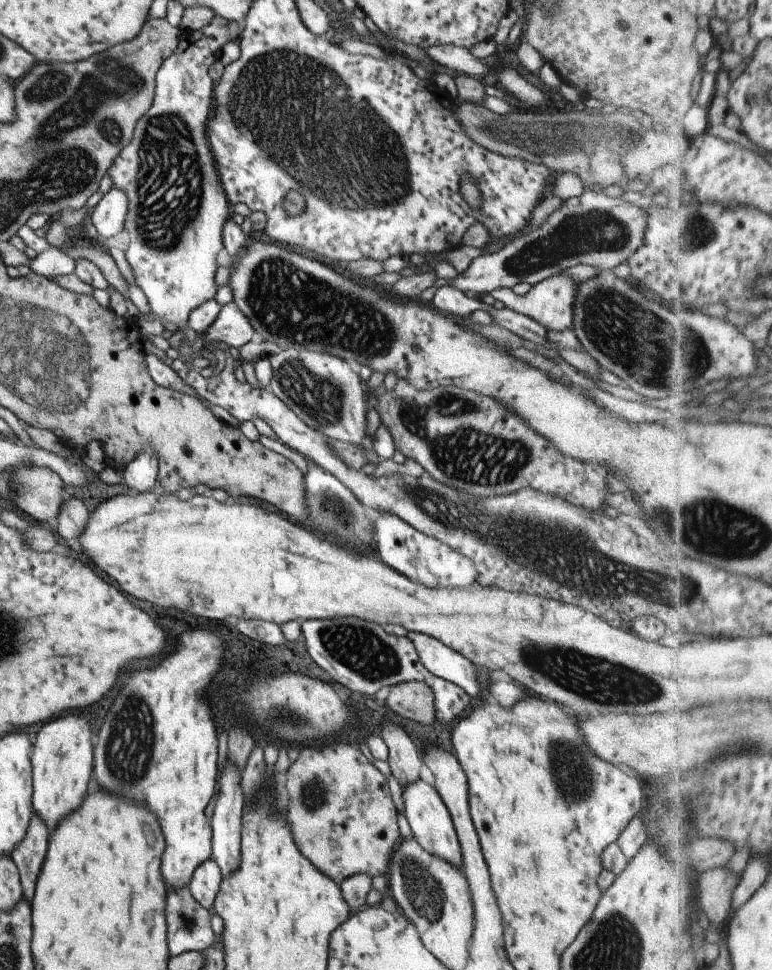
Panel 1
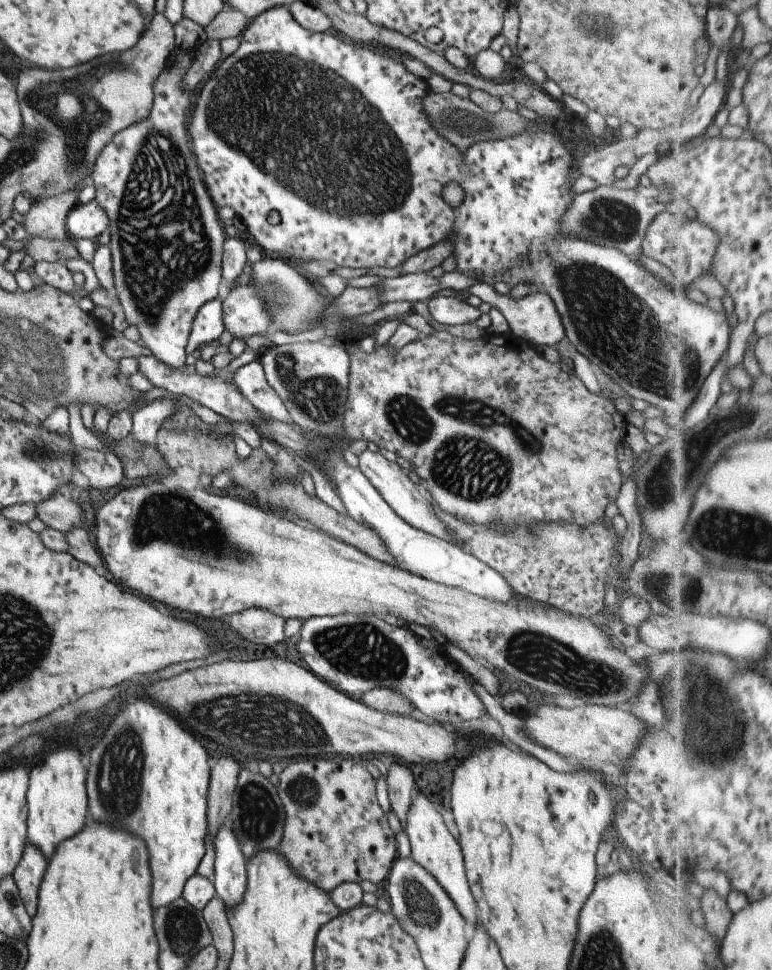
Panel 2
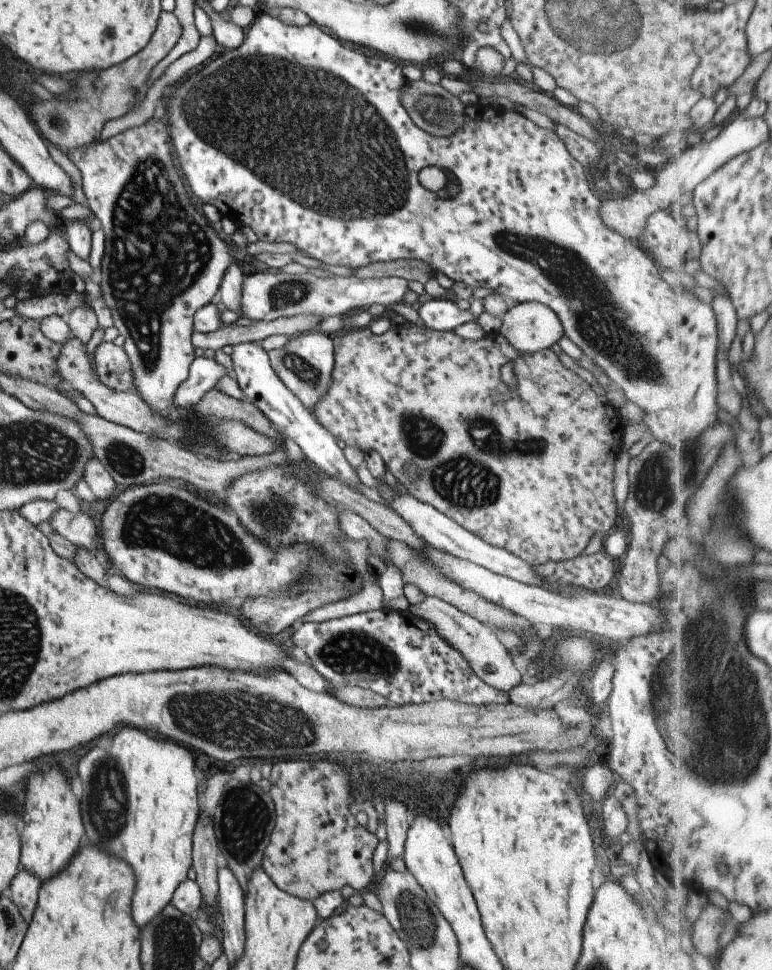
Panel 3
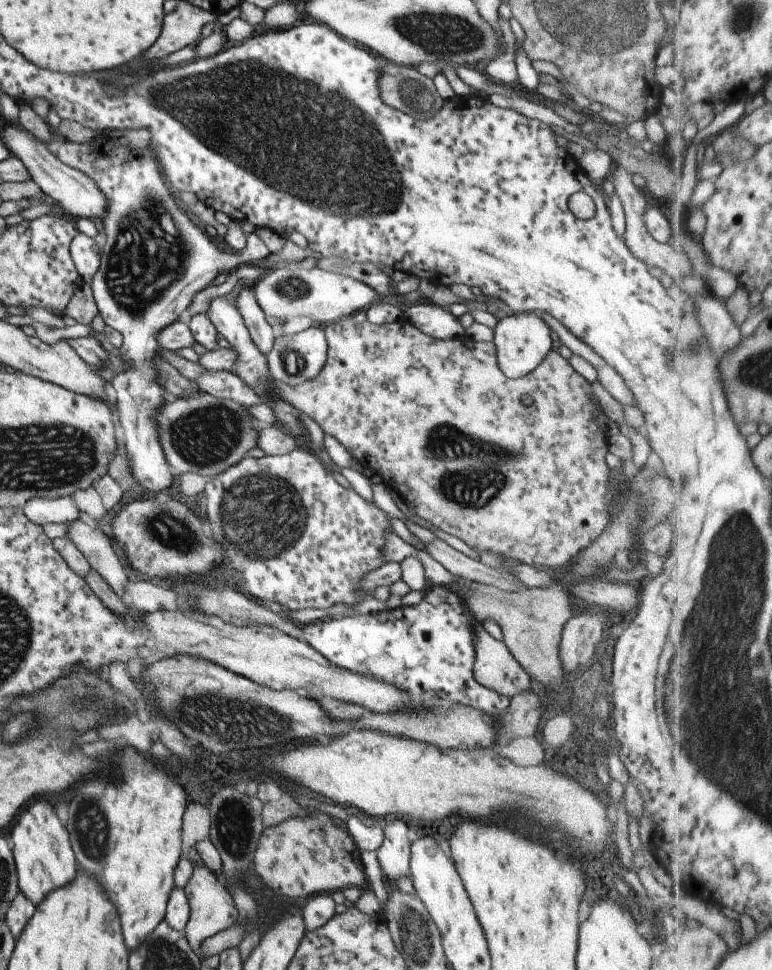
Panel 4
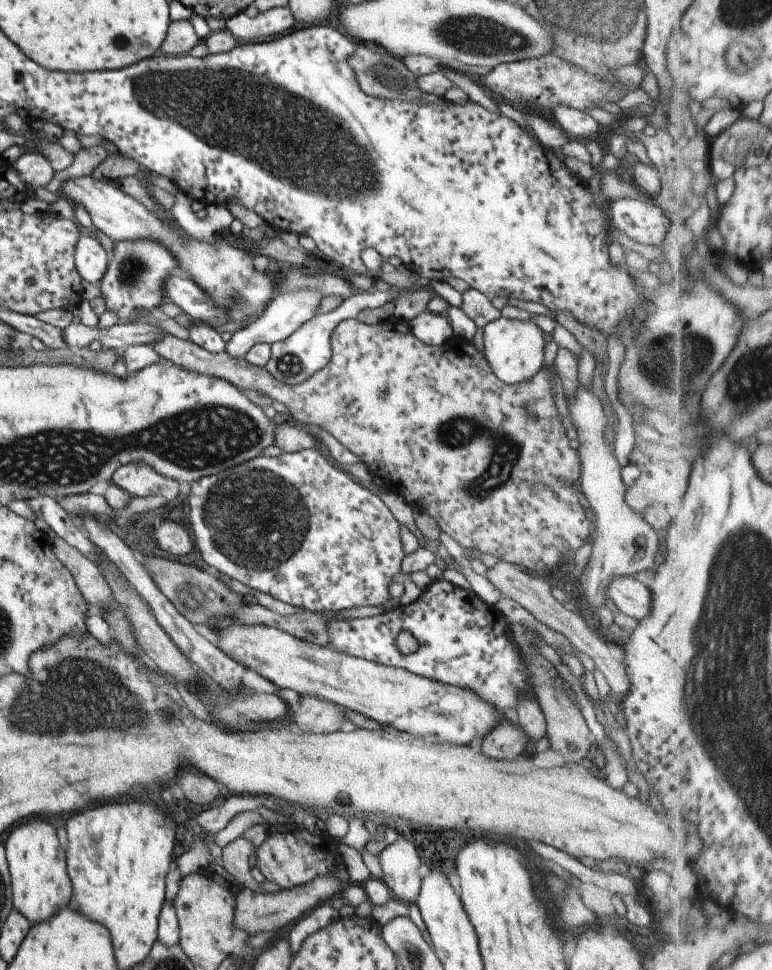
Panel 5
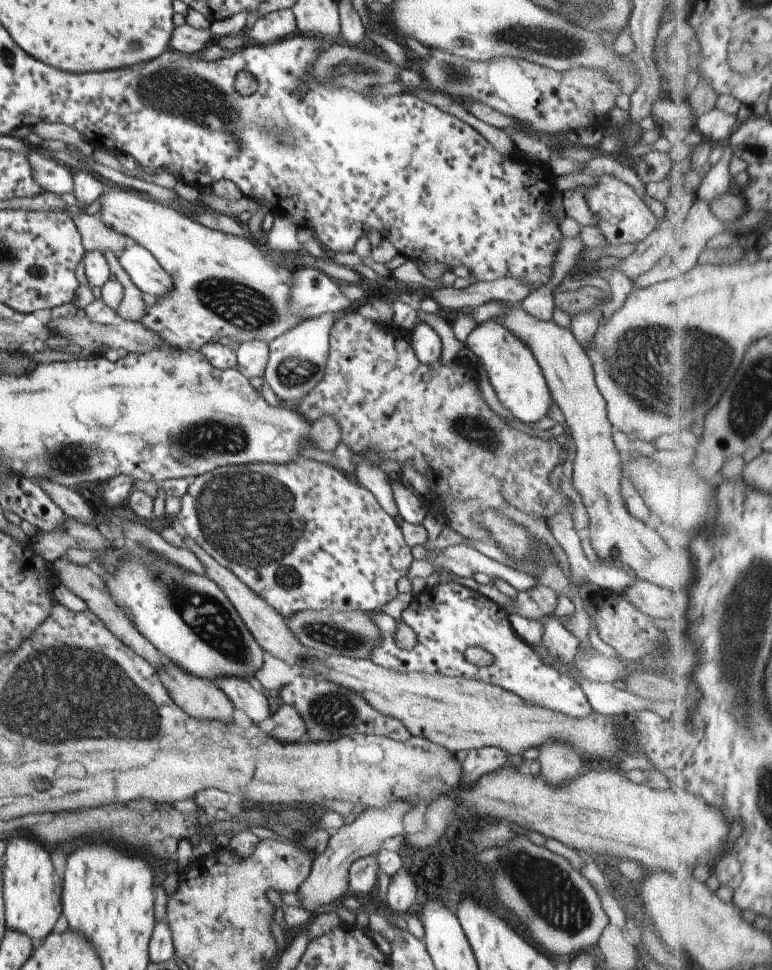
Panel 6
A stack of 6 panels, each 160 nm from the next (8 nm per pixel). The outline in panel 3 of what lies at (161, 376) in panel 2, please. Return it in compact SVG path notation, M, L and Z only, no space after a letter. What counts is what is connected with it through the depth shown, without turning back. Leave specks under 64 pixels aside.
M102 342L96 349L96 376L115 391L136 391L131 360L123 346Z

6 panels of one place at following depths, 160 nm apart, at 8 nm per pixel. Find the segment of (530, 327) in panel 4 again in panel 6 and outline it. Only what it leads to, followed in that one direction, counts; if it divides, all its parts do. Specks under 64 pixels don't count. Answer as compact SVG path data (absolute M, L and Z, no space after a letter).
M490 319L480 323L466 337L464 343L465 348L482 362L498 400L515 418L526 424L532 424L539 418L548 416L553 398L541 366L525 342L512 334L500 321Z

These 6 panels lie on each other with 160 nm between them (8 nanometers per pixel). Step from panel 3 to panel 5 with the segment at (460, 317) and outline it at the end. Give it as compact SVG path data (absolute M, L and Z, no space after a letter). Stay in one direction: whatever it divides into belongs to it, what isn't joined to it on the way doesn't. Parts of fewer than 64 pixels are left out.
M422 312L409 320L411 331L427 345L438 346L444 344L454 336L452 325L446 317L431 313Z

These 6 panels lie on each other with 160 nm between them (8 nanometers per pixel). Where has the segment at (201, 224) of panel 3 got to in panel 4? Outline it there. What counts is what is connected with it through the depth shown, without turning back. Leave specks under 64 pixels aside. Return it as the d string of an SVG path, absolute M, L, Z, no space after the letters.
M99 133L92 142L86 144L78 144L66 139L60 142L54 140L50 143L43 143L64 164L82 171L88 178L91 178L109 202L102 218L106 242L101 250L101 263L93 276L91 289L102 320L122 334L123 342L116 352L119 353L123 362L128 362L126 370L118 371L110 380L117 392L116 404L123 428L126 458L130 464L128 468L136 484L140 484L145 491L157 495L170 488L174 478L164 458L162 446L158 442L158 426L154 422L154 414L158 406L162 406L162 402L166 399L164 388L158 382L158 370L154 366L156 350L159 349L156 336L164 326L170 326L172 322L176 322L178 316L192 304L194 296L210 286L220 273L234 270L234 268L238 269L257 260L264 260L271 253L255 233L246 235L246 247L235 255L220 250L210 240L207 232L200 230L180 210L172 192L162 180L160 165L149 147L132 152L130 148L115 143L104 133Z

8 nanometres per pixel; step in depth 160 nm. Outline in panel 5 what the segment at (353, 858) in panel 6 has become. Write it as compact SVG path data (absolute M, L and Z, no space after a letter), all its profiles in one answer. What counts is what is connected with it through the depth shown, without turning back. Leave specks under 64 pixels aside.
M316 877L309 883L295 886L293 889L280 889L275 893L255 893L247 887L242 887L237 895L237 905L234 913L234 926L246 931L248 935L262 934L262 932L277 932L286 924L293 924L310 912L320 902L328 900L337 891L342 891L342 880L332 877Z

